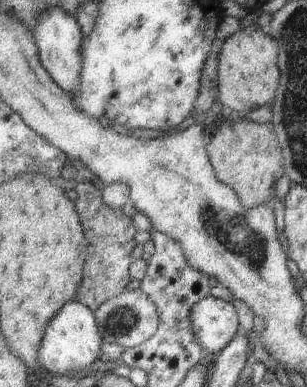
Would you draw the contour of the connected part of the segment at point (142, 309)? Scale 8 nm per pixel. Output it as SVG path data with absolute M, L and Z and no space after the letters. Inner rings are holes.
M140 289L126 291L119 297L105 301L94 313L103 341L115 343L127 350L149 341L160 327L160 313L157 306Z

